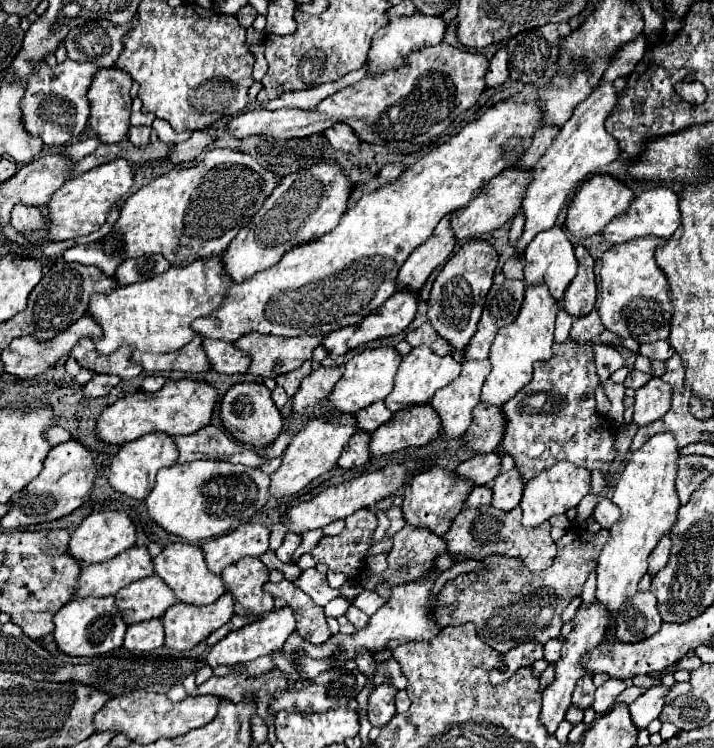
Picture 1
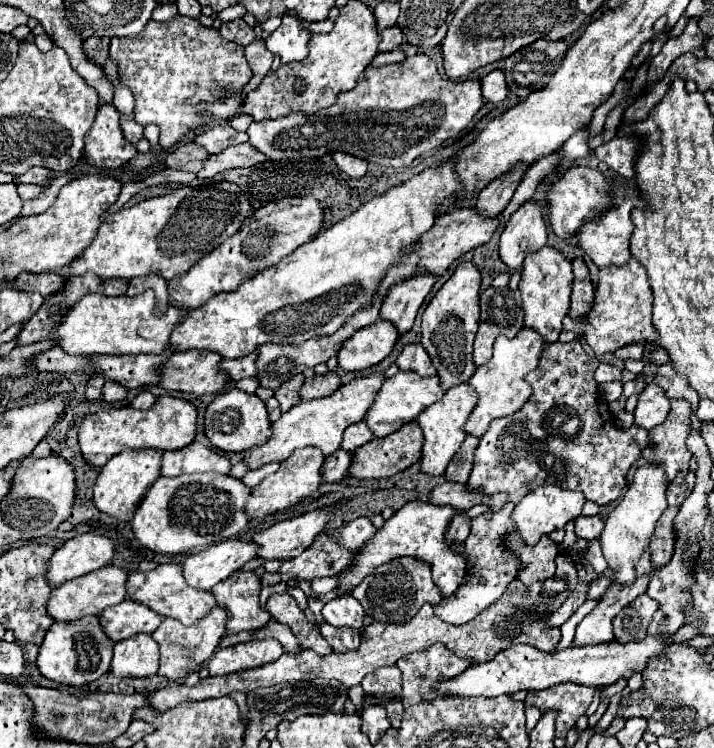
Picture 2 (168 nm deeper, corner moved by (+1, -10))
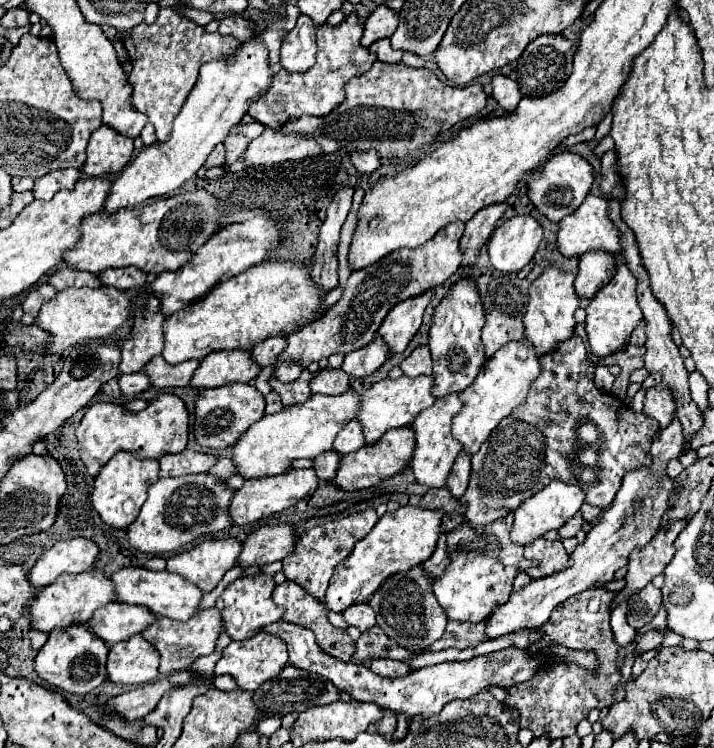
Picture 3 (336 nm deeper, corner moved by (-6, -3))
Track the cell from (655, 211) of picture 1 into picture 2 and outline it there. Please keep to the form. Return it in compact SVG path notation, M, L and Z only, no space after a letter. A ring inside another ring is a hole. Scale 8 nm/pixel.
M626 200L620 206L612 206L598 222L582 226L576 242L596 266L622 266L632 260L630 236L634 232L634 224L630 218L630 210L632 200Z

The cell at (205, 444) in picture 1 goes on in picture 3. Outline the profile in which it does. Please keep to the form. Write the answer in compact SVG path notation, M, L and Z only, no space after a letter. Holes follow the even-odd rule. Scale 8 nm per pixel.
M185 449L181 453L159 459L159 465L161 465L159 477L179 477L179 475L191 475L191 473L205 473L213 467L215 461L217 461L217 457L213 457L213 455Z

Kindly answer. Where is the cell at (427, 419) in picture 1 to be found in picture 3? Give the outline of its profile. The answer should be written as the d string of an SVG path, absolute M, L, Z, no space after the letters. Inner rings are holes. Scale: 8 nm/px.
M411 427L391 429L389 433L385 433L381 437L381 441L377 441L377 445L365 445L353 453L347 453L345 457L341 457L337 475L329 483L339 487L341 491L359 491L359 489L373 487L379 481L393 477L395 473L407 469L411 455L413 455L413 429Z

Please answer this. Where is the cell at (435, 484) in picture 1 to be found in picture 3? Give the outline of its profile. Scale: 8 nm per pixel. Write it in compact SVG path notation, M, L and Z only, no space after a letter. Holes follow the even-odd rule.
M401 507L395 513L385 513L375 529L371 529L371 533L353 547L351 555L337 565L325 593L327 607L335 613L343 613L351 605L367 603L387 577L413 569L431 557L439 539L439 529L441 513L429 513L421 507Z

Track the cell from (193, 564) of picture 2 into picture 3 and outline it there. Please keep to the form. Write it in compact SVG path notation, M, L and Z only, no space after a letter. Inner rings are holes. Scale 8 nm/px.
M207 539L189 551L169 557L167 571L179 573L203 593L209 593L235 565L239 553L241 543L237 539Z

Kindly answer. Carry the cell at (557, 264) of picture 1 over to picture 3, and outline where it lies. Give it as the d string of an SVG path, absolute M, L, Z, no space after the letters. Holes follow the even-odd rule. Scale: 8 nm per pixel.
M549 265L549 267L545 267L545 273L537 281L533 281L529 287L531 301L529 301L527 313L523 317L523 325L525 325L525 339L537 349L537 357L541 357L545 353L553 353L559 343L571 339L575 333L573 315L579 307L579 297L573 289L573 281L575 281L575 277L571 273Z

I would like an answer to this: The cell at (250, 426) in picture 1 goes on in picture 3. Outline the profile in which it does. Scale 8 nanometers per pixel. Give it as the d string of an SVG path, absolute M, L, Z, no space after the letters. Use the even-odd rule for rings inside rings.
M229 383L223 387L199 389L195 397L193 433L199 445L221 451L221 449L235 445L237 437L241 437L241 433L245 433L263 415L265 415L265 399L253 385Z

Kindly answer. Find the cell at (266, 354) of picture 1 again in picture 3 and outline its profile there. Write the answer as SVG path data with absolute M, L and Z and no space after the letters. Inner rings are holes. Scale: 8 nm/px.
M457 221L453 225L447 225L447 229L441 229L441 233L437 233L437 237L433 237L433 241L427 241L421 249L399 249L367 269L353 271L347 279L341 299L329 311L325 311L321 319L315 319L311 325L305 325L287 337L289 345L285 353L281 353L281 357L277 359L279 367L275 369L275 377L281 383L291 383L299 377L299 373L305 367L309 367L309 363L329 357L333 353L345 355L371 343L385 315L397 303L417 297L445 283L459 269L461 263L459 239L463 227L465 225Z

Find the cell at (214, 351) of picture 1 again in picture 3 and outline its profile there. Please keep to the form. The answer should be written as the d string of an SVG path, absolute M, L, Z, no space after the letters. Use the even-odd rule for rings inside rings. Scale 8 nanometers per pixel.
M277 335L277 337L269 337L261 343L255 345L253 349L253 359L261 365L261 367L267 367L271 363L277 361L279 353L287 347L287 337L285 335Z

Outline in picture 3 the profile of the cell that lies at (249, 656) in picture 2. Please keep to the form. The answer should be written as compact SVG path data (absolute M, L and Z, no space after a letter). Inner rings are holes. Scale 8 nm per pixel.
M261 631L249 641L241 641L241 643L231 641L223 649L223 657L215 665L215 675L231 675L239 689L255 691L267 679L279 675L283 671L283 667L287 665L287 661L289 661L287 659L287 645L279 637Z

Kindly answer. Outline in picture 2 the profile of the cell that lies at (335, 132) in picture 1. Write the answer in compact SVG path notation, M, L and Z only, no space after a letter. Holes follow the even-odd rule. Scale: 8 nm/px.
M336 152L336 154L332 154L332 158L338 164L338 168L344 170L350 178L362 178L366 174L368 164L362 158L356 158L356 156L350 156L344 152Z

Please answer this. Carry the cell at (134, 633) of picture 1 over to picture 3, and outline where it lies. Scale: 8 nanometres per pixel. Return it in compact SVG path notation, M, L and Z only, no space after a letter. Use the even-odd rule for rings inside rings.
M141 635L121 641L109 649L107 679L117 685L139 685L157 677L159 653Z

